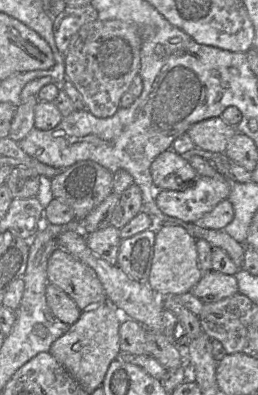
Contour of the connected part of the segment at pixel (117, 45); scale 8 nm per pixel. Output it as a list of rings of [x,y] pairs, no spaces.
[[[99,19],[83,25],[70,41],[65,54],[66,79],[81,94],[86,110],[97,118],[113,116],[120,107],[120,100],[128,92],[140,70],[142,38],[138,27],[121,20]]]

